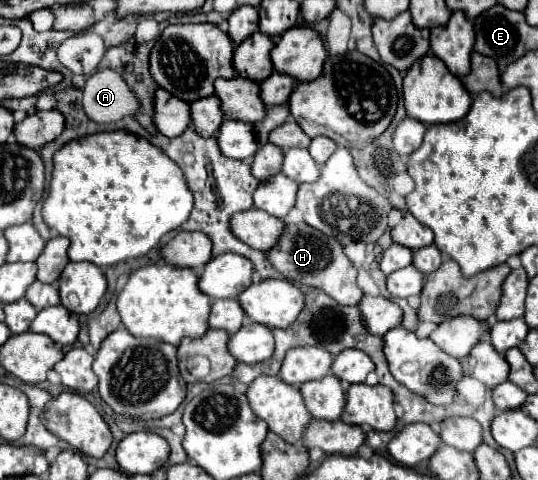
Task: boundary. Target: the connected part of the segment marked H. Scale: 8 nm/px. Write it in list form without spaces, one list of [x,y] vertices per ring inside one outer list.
[[[307,223],[301,225],[287,225],[285,233],[281,237],[281,243],[277,243],[275,249],[267,253],[271,265],[289,281],[319,287],[323,293],[331,295],[341,305],[359,305],[363,291],[357,285],[357,269],[343,253],[343,247],[337,239],[331,239],[323,235],[321,231],[315,231]]]

